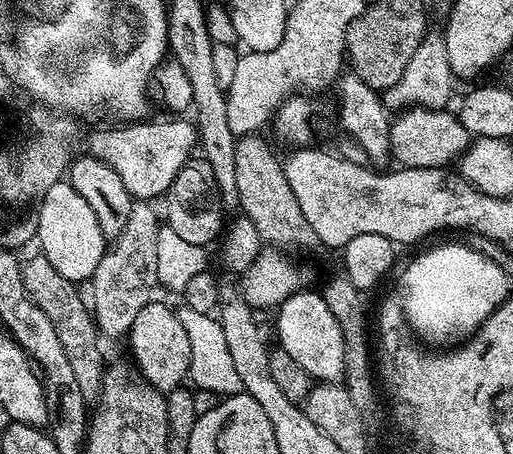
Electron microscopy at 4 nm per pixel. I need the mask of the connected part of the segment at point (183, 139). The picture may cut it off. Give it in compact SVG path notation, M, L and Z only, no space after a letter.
M145 118L139 122L128 122L123 126L112 126L105 132L96 132L88 140L87 151L106 162L126 185L128 193L140 202L155 201L155 196L163 197L174 182L178 170L187 160L193 159L198 144L198 133L191 119L152 120Z

